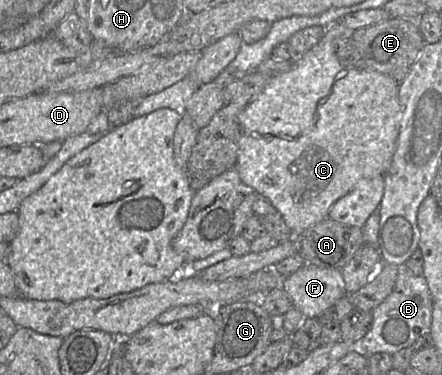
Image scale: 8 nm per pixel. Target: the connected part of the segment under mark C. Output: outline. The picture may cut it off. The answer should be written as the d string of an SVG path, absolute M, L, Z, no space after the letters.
M325 34L320 42L292 61L291 69L268 76L264 89L239 114L241 138L236 169L241 181L267 197L293 234L328 217L329 210L362 179L385 175L397 146L401 107L399 83L340 60Z

